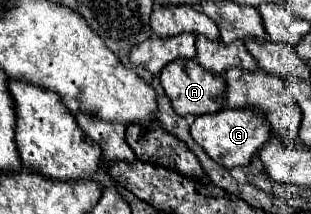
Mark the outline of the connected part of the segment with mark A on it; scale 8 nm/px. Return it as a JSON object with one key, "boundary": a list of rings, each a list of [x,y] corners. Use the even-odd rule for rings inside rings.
{"boundary":[[[177,59],[171,61],[159,75],[161,85],[171,99],[171,105],[177,115],[205,115],[205,113],[217,113],[223,109],[223,97],[225,97],[225,81],[223,77],[213,77],[213,73],[205,73],[195,61],[189,59]]]}

